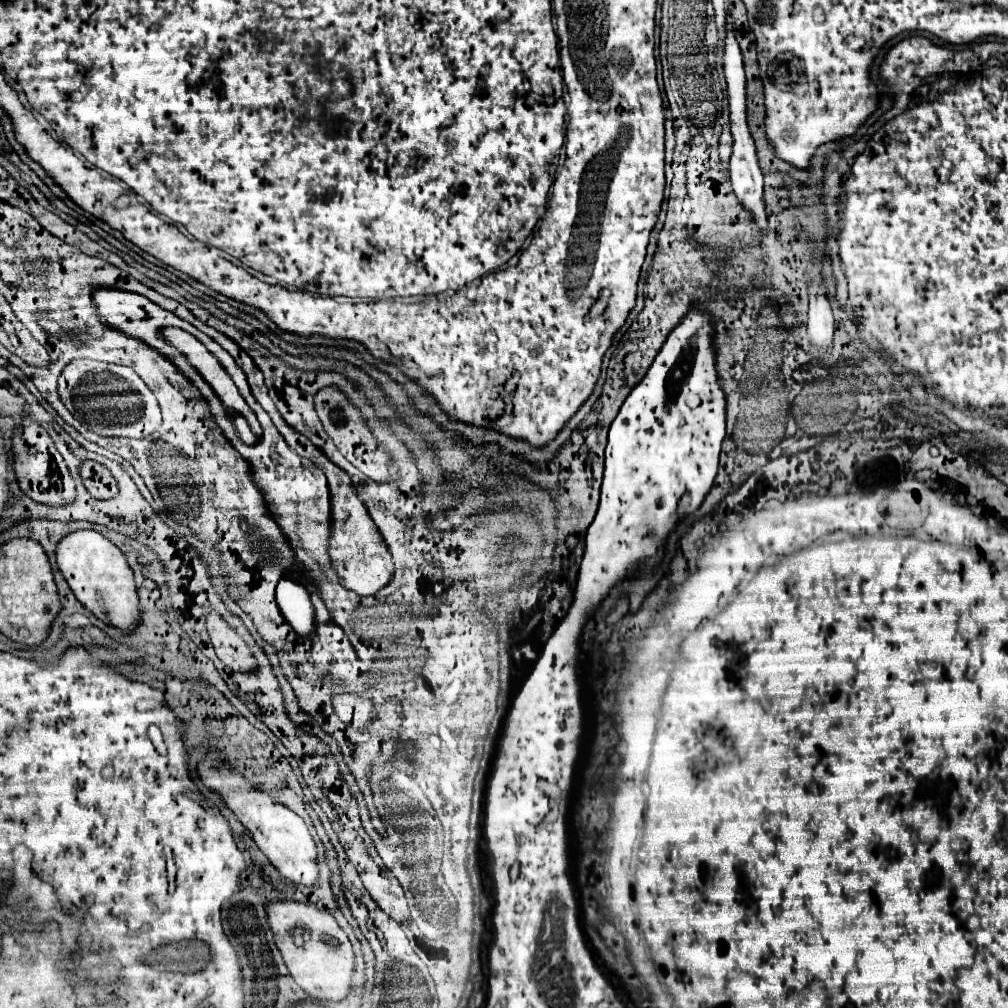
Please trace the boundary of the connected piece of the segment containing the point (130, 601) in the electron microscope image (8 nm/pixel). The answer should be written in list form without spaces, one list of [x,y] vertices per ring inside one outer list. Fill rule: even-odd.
[[[78,529],[64,535],[56,545],[56,565],[72,587],[76,599],[80,599],[80,603],[86,605],[98,619],[124,631],[138,623],[140,605],[132,569],[128,567],[124,553],[102,533],[94,529]]]

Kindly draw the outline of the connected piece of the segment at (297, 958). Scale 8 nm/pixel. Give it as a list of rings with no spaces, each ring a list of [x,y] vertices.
[[[272,901],[268,905],[268,921],[274,933],[276,947],[280,949],[284,963],[294,977],[294,981],[314,999],[318,1001],[344,1001],[352,997],[352,977],[354,977],[354,949],[348,939],[348,935],[342,931],[342,927],[336,923],[336,919],[330,913],[324,913],[316,907],[294,903],[294,901]]]

